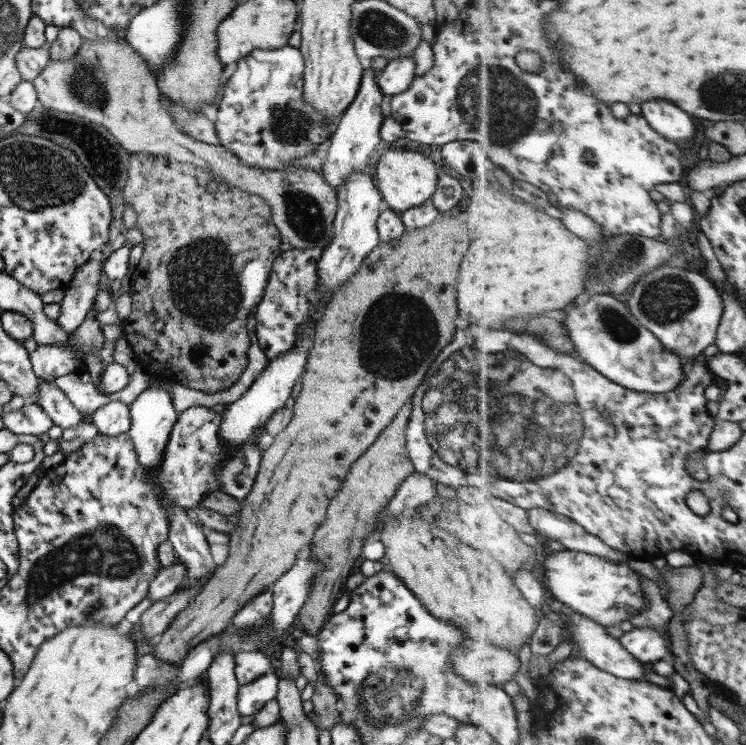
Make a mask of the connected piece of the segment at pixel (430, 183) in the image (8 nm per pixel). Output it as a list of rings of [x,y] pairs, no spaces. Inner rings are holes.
[[[391,146],[379,157],[375,166],[376,188],[388,208],[398,214],[429,201],[437,184],[437,174],[442,171],[435,166],[423,148],[415,150],[417,152],[411,152],[411,147]]]

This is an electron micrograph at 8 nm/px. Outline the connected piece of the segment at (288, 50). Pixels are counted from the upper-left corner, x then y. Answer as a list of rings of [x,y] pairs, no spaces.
[[[291,45],[275,50],[252,50],[247,56],[236,62],[237,68],[225,82],[223,95],[218,100],[215,133],[219,145],[234,154],[249,167],[261,170],[281,170],[295,158],[303,158],[314,152],[321,142],[327,142],[335,130],[334,124],[325,126],[325,117],[321,113],[310,111],[309,104],[303,101],[302,72],[304,62],[298,48]]]

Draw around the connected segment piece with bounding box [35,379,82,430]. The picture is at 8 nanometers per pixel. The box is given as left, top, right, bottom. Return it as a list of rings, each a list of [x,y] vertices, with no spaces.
[[[39,379],[35,387],[37,387],[35,404],[47,413],[52,424],[65,430],[65,428],[75,428],[79,422],[82,422],[82,414],[52,381]]]

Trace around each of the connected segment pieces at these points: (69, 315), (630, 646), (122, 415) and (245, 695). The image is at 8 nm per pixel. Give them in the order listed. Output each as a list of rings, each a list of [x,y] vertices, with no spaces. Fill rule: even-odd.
[[[98,254],[87,259],[74,271],[71,281],[63,287],[64,295],[60,302],[59,316],[55,323],[63,331],[71,333],[81,322],[93,306],[94,299],[101,295],[102,286],[99,285],[102,265],[97,260]]]
[[[635,627],[621,638],[621,644],[641,662],[657,662],[669,659],[671,640],[657,628]]]
[[[109,401],[91,413],[91,423],[101,435],[127,433],[130,425],[128,405]]]
[[[267,672],[241,686],[236,692],[236,712],[243,716],[255,715],[271,698],[276,696],[278,679]]]

